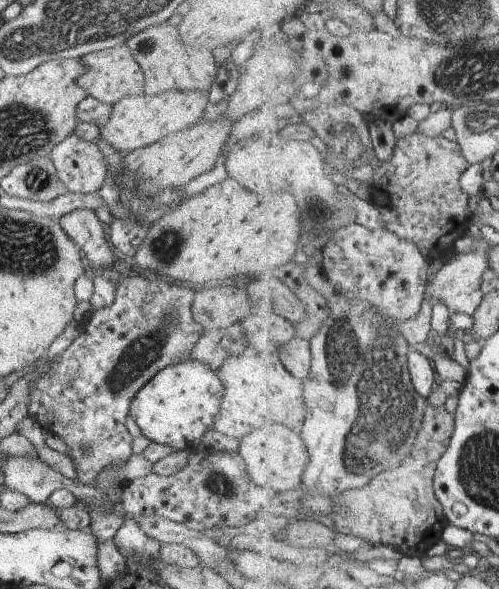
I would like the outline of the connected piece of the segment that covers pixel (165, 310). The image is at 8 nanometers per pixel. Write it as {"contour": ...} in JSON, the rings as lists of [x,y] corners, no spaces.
{"contour":[[[133,270],[125,277],[115,276],[115,294],[112,305],[97,310],[92,310],[88,319],[78,324],[78,335],[74,337],[71,343],[60,354],[56,354],[52,361],[49,363],[47,370],[42,372],[32,383],[29,389],[29,398],[27,401],[27,415],[34,421],[37,421],[44,432],[58,435],[60,439],[64,439],[64,443],[70,448],[73,463],[76,464],[76,477],[75,481],[86,483],[92,487],[93,479],[95,475],[106,466],[113,466],[123,462],[130,454],[130,443],[132,437],[128,434],[126,427],[124,426],[124,420],[126,415],[129,415],[129,403],[133,398],[133,395],[140,389],[153,375],[156,375],[161,369],[166,366],[173,366],[174,364],[183,362],[190,358],[190,351],[192,347],[198,341],[200,334],[204,330],[200,324],[198,324],[192,318],[190,314],[190,302],[194,297],[194,291],[180,284],[166,283],[166,279],[155,274],[144,274],[143,272],[136,272]]]}

